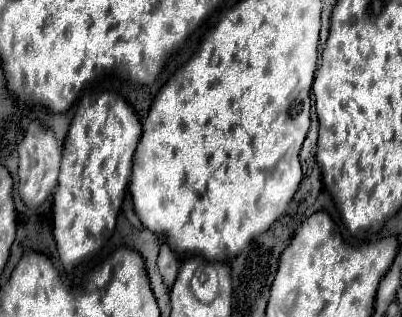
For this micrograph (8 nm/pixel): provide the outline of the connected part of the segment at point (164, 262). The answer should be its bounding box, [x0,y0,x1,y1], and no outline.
[158,244,180,288]

